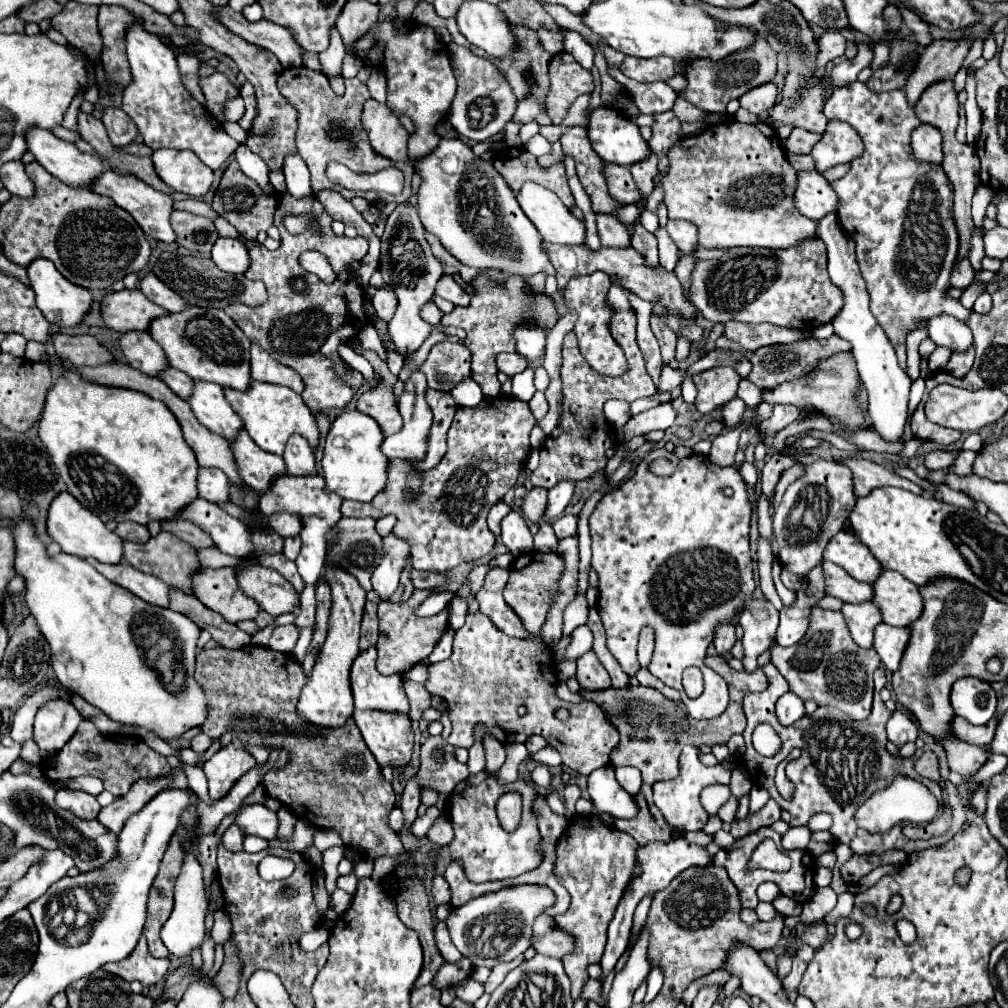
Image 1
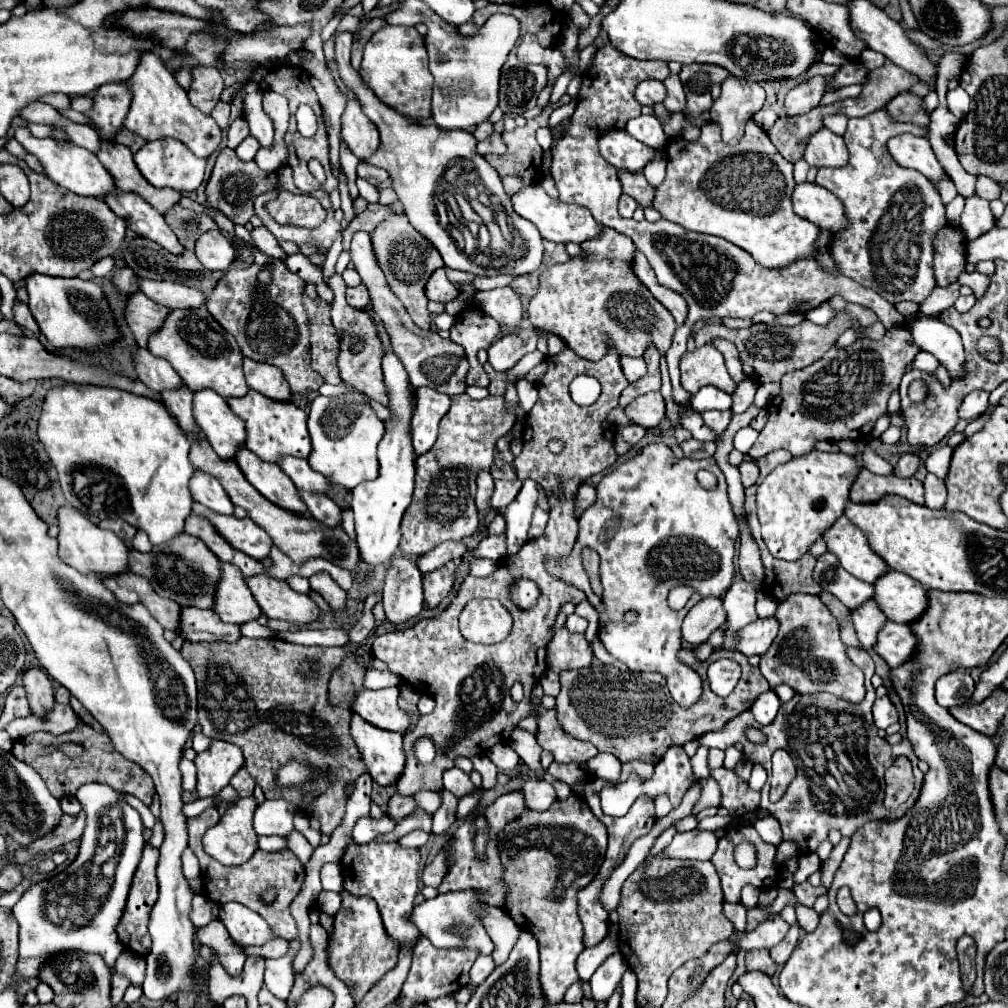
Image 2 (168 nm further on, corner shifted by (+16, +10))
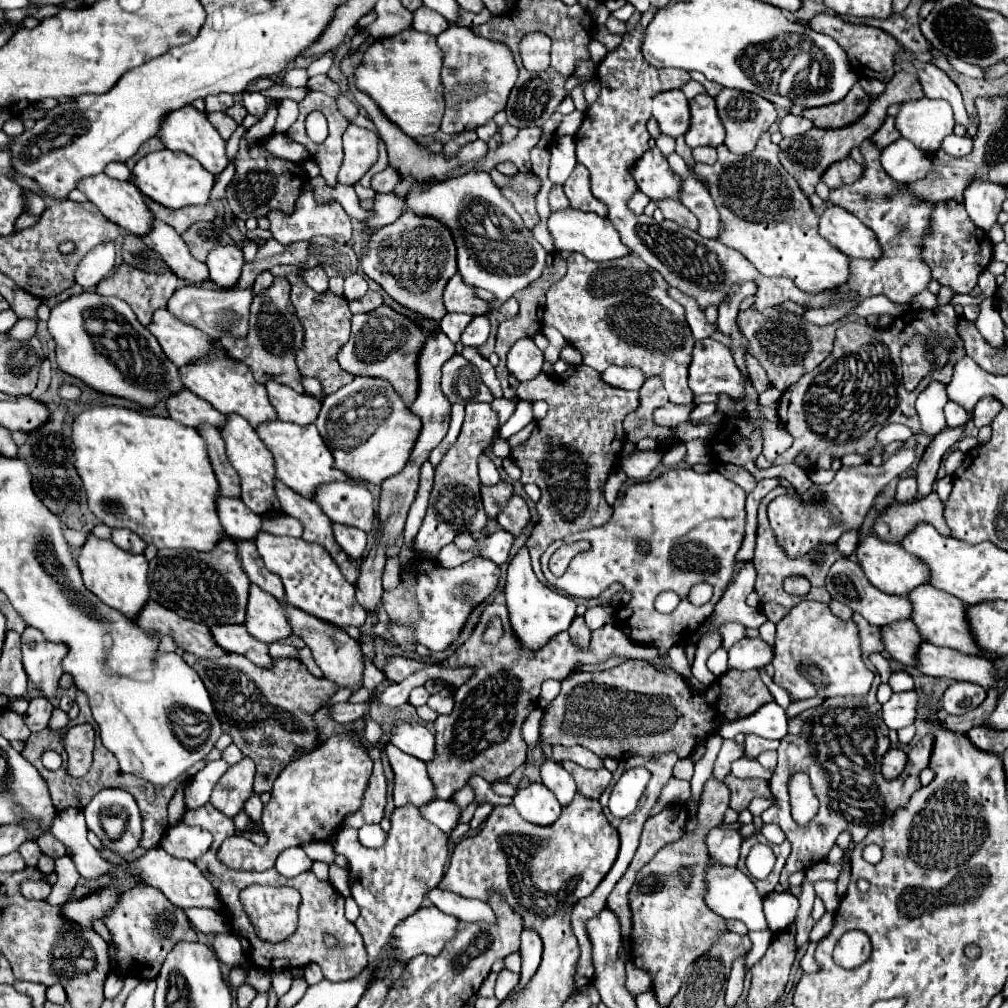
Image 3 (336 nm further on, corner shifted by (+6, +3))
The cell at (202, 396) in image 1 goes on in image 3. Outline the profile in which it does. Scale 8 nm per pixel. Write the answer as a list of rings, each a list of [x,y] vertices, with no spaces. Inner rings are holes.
[[[228,415],[228,423],[226,429],[222,429],[222,437],[226,441],[226,455],[232,463],[232,467],[238,471],[240,481],[242,481],[242,501],[246,503],[246,507],[250,507],[254,513],[258,515],[268,515],[268,513],[280,513],[280,501],[276,497],[276,465],[274,465],[274,457],[268,451],[268,447],[262,443],[262,439],[258,437],[256,429],[238,415]]]

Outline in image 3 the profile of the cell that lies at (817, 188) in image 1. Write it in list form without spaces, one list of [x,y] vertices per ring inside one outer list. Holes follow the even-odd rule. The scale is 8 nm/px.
[[[830,205],[820,215],[820,233],[850,259],[878,259],[882,249],[874,231],[842,207]]]

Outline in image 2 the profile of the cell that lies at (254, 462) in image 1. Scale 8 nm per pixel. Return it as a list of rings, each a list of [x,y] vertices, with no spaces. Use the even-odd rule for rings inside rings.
[[[240,448],[236,452],[236,464],[244,472],[246,480],[270,502],[288,508],[290,512],[296,514],[306,514],[310,516],[308,508],[304,502],[300,502],[300,496],[296,494],[296,486],[292,480],[280,470],[278,464],[262,462],[256,454],[252,454],[248,448]]]

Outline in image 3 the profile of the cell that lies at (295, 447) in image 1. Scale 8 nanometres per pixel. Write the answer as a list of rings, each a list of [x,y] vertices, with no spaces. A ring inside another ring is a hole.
[[[350,483],[324,485],[318,489],[316,503],[334,523],[352,525],[364,533],[370,533],[374,529],[374,497],[366,487]]]

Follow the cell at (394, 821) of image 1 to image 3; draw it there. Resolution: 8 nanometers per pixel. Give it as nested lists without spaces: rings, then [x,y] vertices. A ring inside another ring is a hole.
[[[436,799],[436,801],[432,801],[430,805],[424,805],[424,807],[420,809],[420,813],[422,813],[424,819],[428,819],[428,821],[434,823],[438,829],[442,829],[446,837],[450,837],[452,829],[458,825],[458,819],[460,819],[462,809],[460,809],[452,799],[446,799],[446,801]]]

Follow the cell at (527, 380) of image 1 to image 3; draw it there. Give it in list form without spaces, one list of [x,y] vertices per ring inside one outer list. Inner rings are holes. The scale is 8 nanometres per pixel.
[[[518,401],[518,407],[516,407],[514,415],[500,427],[498,435],[504,437],[504,439],[508,439],[508,437],[512,437],[514,433],[518,433],[520,429],[524,429],[532,419],[534,419],[534,417],[532,417],[532,403],[528,403],[528,401]]]

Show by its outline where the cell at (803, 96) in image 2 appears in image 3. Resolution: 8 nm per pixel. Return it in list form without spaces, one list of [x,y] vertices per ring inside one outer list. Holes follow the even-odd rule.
[[[786,115],[782,121],[780,121],[780,133],[782,133],[782,137],[796,137],[796,135],[802,135],[802,133],[806,133],[808,129],[810,129],[812,125],[810,125],[810,121],[806,121],[806,119],[802,119],[800,115]]]

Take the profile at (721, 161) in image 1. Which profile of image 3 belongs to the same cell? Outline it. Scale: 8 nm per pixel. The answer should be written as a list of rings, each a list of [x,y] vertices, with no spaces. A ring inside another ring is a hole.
[[[764,133],[758,139],[756,149],[750,153],[750,161],[746,159],[746,155],[734,155],[726,149],[726,145],[720,145],[718,161],[714,165],[698,163],[694,167],[696,175],[710,183],[710,193],[716,193],[716,207],[724,223],[724,231],[718,235],[718,241],[740,251],[764,277],[792,279],[796,287],[806,293],[822,293],[846,285],[850,277],[850,259],[846,259],[842,251],[838,251],[818,233],[818,215],[814,213],[808,197],[798,189],[794,177],[782,169],[778,161],[778,145],[770,141],[770,133]]]

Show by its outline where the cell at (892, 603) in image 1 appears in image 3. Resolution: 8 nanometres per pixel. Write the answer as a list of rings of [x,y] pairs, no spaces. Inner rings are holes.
[[[920,585],[912,595],[912,605],[914,605],[914,617],[912,621],[916,621],[918,629],[922,629],[922,635],[934,643],[934,645],[942,645],[942,647],[950,647],[950,649],[956,649],[960,653],[966,653],[966,655],[978,655],[978,657],[986,657],[990,661],[996,661],[1000,659],[1002,655],[996,655],[996,653],[986,653],[984,649],[980,649],[980,645],[976,643],[974,635],[972,635],[972,629],[970,629],[970,623],[968,623],[968,617],[966,617],[966,609],[968,605],[964,601],[958,601],[958,597],[950,595],[950,593],[944,593],[932,585]]]

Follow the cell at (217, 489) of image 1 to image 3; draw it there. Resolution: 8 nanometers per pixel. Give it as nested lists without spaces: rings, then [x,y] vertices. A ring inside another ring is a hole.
[[[218,497],[218,515],[224,531],[236,541],[254,541],[262,531],[262,517],[242,505],[242,499]]]

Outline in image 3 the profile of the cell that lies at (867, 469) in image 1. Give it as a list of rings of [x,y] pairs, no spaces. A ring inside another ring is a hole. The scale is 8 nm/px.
[[[930,493],[922,501],[914,503],[898,503],[894,501],[886,513],[876,521],[874,533],[886,543],[902,543],[902,537],[906,537],[918,523],[928,523],[938,529],[940,535],[952,537],[946,521],[944,521],[944,505],[938,501],[936,493]]]

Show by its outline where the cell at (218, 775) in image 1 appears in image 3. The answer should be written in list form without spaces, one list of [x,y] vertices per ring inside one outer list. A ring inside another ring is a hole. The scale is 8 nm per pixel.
[[[244,757],[240,763],[232,765],[218,781],[218,789],[212,791],[210,803],[222,811],[226,817],[234,817],[244,809],[244,803],[254,793],[254,761]]]

